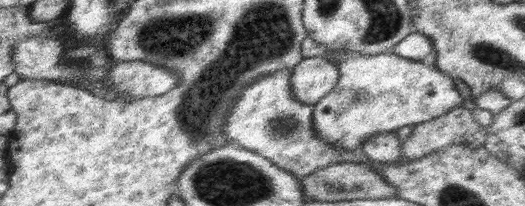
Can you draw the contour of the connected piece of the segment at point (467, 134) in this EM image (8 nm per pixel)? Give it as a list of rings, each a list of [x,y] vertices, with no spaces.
[[[460,106],[440,117],[415,125],[412,134],[401,142],[401,152],[406,158],[416,160],[436,153],[454,143],[473,143],[473,145],[484,146],[485,137],[485,128],[477,122],[472,111]]]

